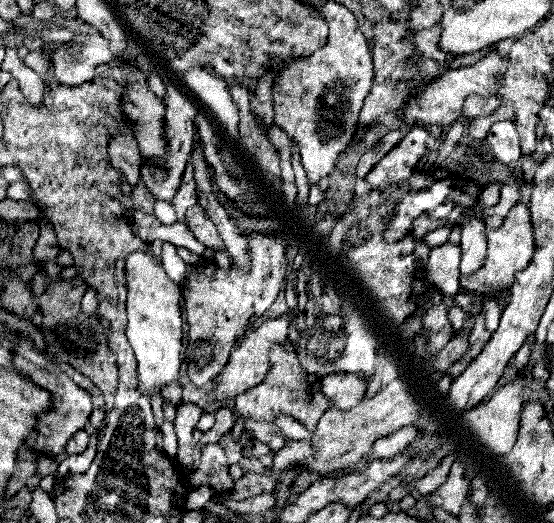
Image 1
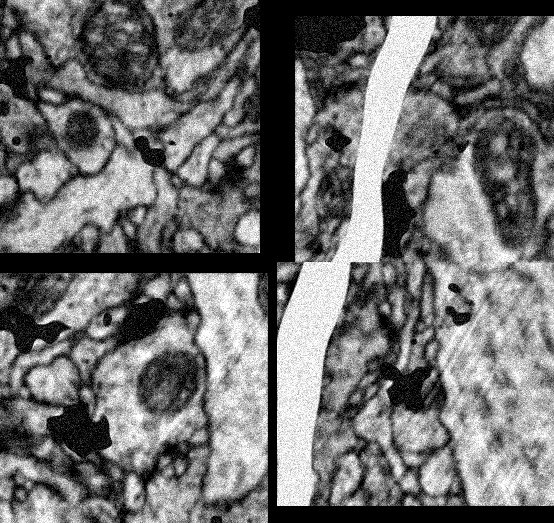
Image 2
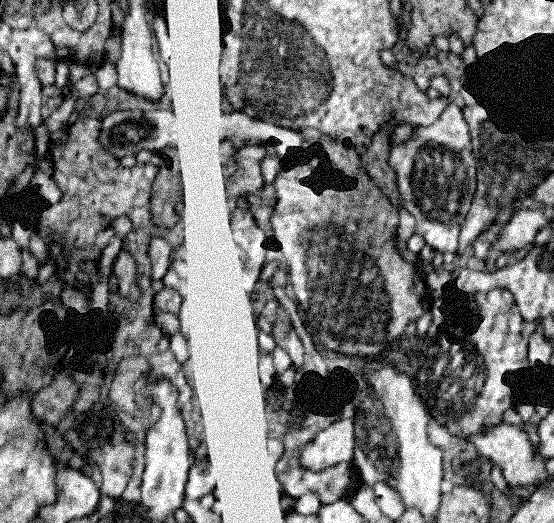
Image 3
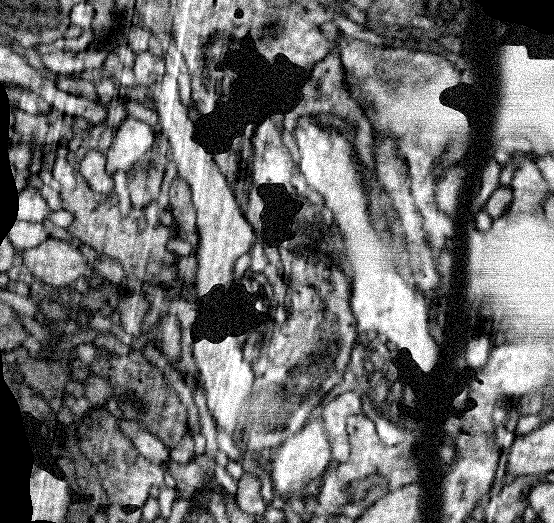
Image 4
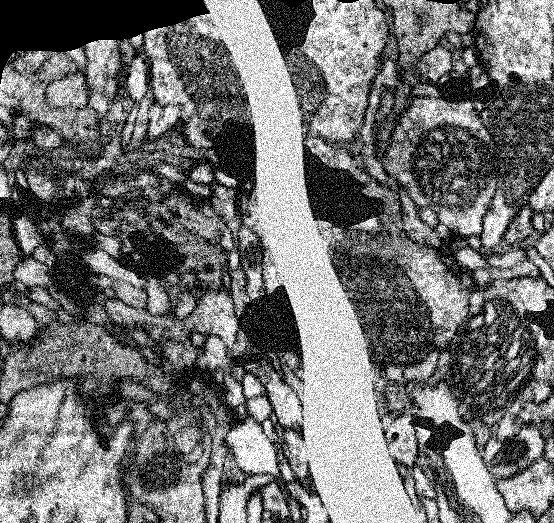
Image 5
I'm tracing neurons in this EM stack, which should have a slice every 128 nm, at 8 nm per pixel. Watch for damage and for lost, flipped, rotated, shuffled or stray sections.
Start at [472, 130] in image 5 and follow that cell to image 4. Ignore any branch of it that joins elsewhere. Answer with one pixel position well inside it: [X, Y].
[413, 88]

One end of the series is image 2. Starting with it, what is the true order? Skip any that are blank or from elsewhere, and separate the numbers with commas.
2, 5, 3, 1, 4

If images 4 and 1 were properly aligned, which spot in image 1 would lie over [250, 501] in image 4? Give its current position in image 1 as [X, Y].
[174, 431]

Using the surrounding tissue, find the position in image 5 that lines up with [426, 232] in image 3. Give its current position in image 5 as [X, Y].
[443, 219]

